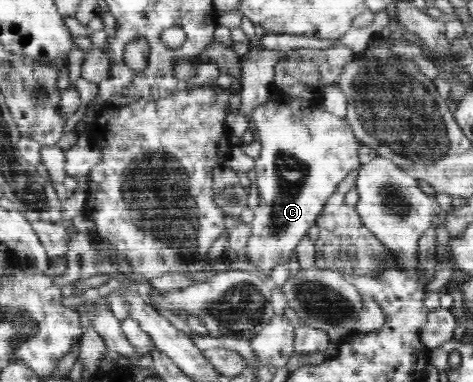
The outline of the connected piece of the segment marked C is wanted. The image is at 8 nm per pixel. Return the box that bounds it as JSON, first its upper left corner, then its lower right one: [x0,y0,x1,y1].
[247,94,361,273]

